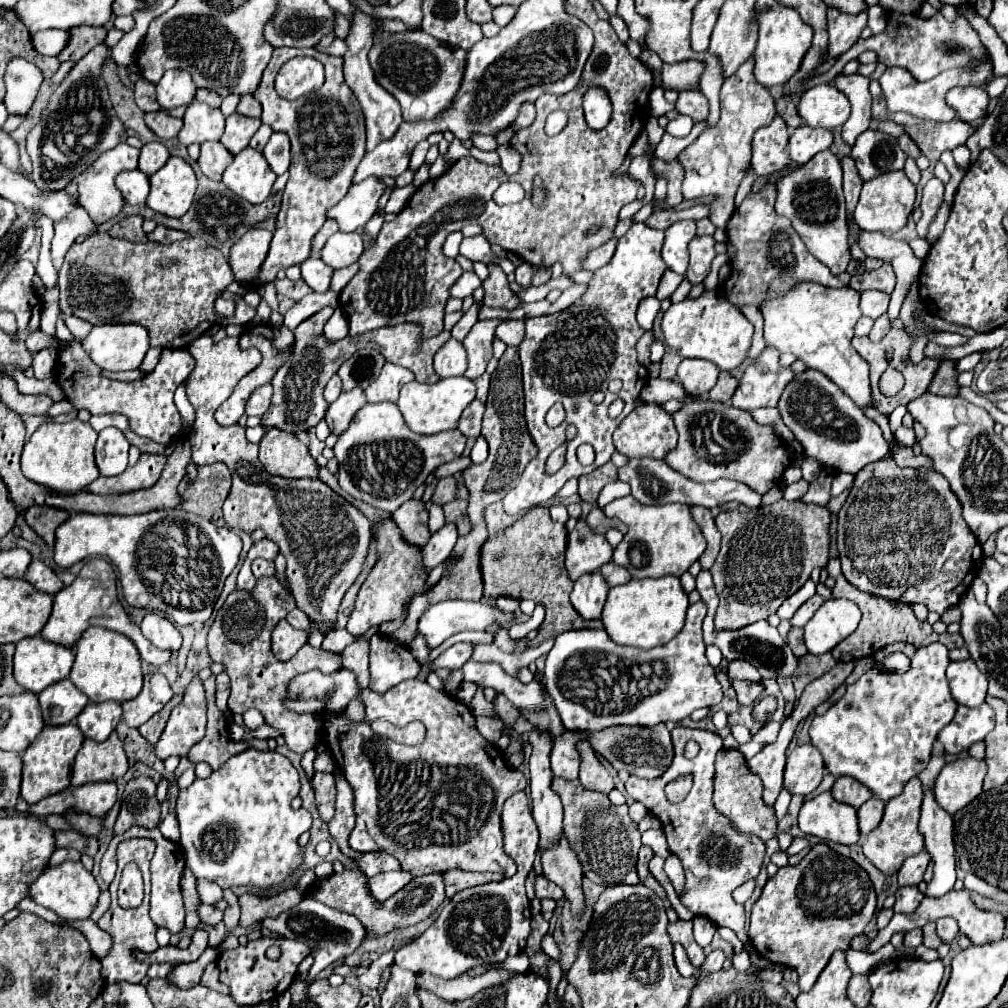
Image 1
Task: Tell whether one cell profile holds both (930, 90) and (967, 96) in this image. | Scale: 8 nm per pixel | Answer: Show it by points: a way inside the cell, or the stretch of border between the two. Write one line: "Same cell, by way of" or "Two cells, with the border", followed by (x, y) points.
Two cells, with the border (956, 118), (954, 116), (954, 109), (951, 109), (945, 101), (949, 89), (956, 86), (984, 86)

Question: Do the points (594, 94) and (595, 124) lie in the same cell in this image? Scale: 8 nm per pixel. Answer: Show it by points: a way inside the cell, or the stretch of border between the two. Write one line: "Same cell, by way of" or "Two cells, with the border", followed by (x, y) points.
Same cell, by way of (598, 121)

